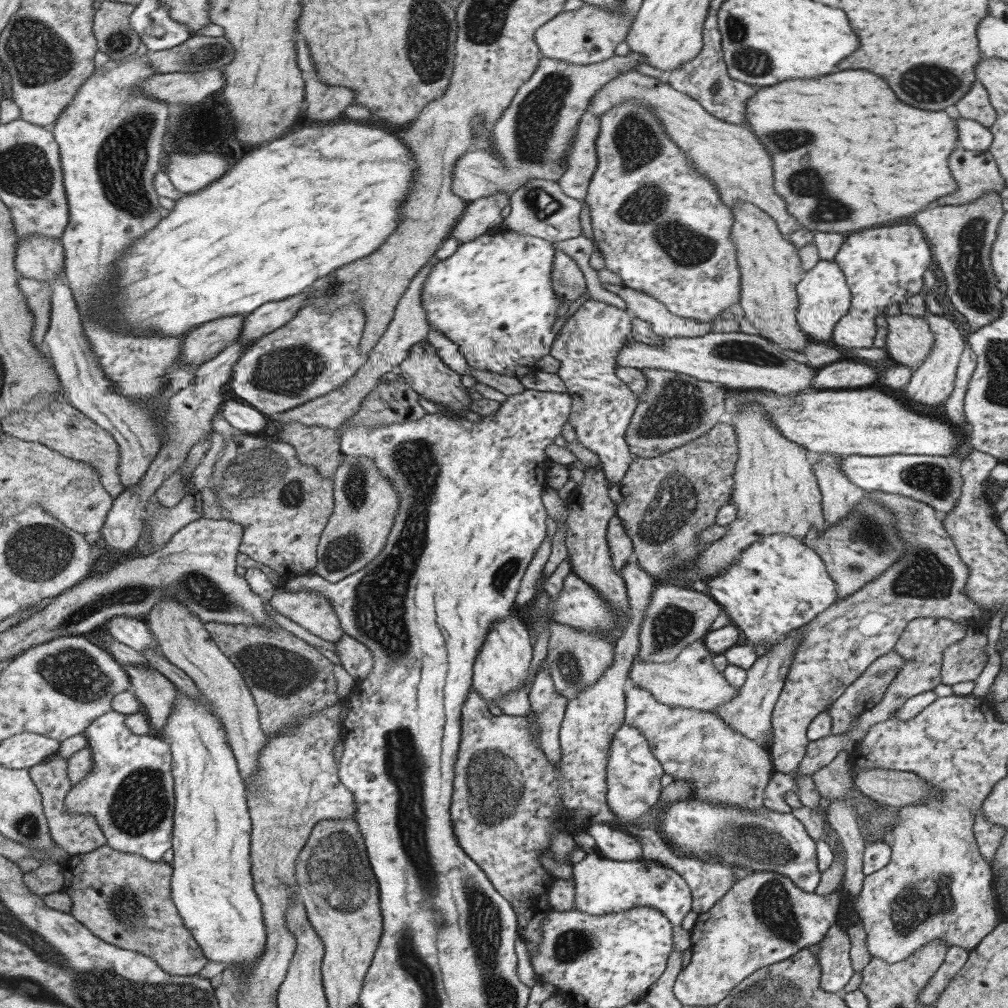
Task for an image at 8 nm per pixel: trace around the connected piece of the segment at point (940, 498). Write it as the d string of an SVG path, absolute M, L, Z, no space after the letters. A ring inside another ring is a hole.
M893 454L889 456L865 457L850 455L839 459L841 475L853 485L865 491L897 494L929 505L939 515L948 513L957 504L961 494L961 458L954 456L926 456Z

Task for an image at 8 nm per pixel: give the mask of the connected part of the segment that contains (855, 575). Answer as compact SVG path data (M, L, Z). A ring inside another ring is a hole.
M863 498L845 519L835 525L825 526L821 535L817 535L813 529L807 531L803 543L824 562L827 574L833 579L835 595L839 601L859 591L866 582L873 580L892 562L902 557L904 544L898 537L890 512L873 499Z

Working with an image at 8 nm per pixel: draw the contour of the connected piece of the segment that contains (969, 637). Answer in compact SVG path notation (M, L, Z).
M967 626L965 636L942 652L940 683L953 686L957 682L975 680L987 662L987 627Z

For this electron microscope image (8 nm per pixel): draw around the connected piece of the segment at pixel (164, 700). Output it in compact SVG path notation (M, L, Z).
M125 663L131 679L131 692L144 705L152 734L165 730L169 716L175 708L177 690L174 684L153 667Z

